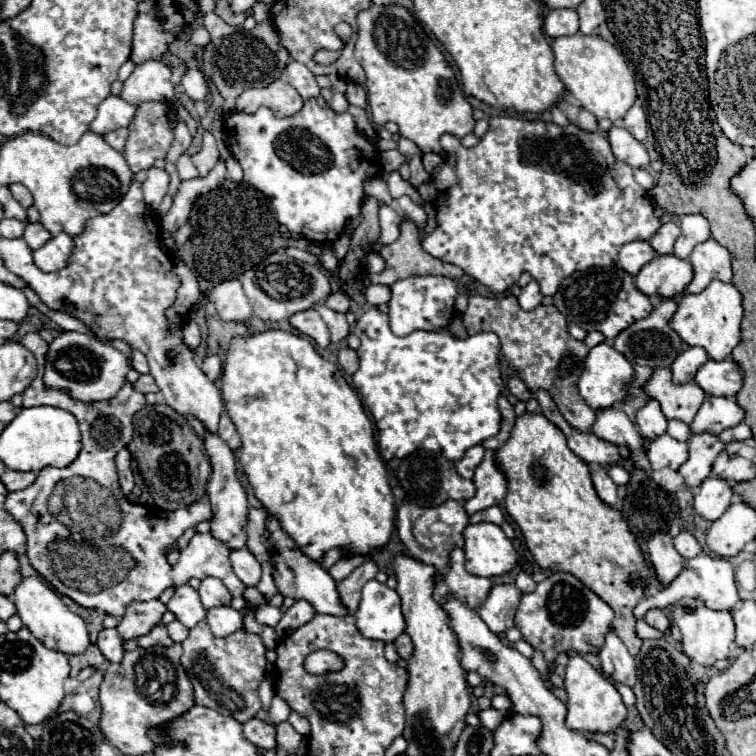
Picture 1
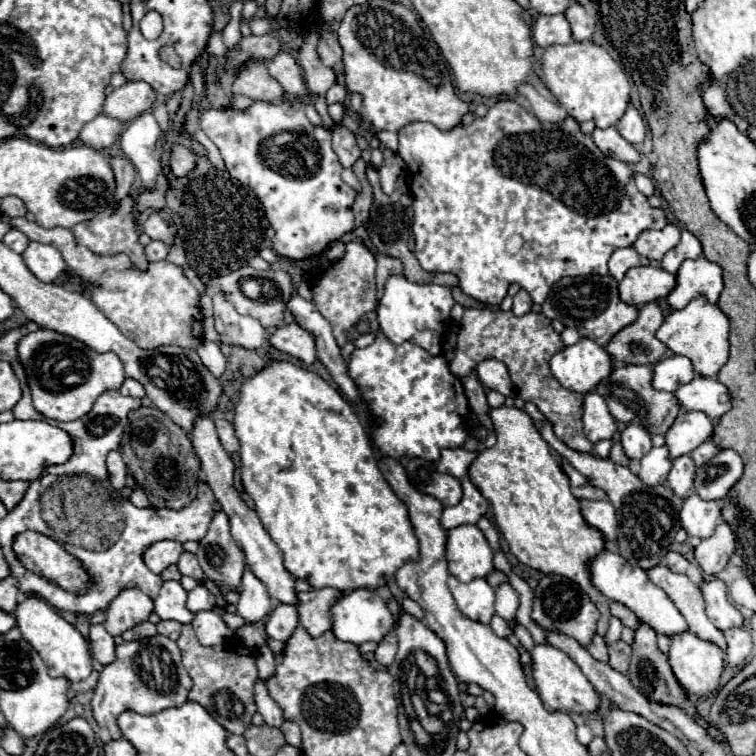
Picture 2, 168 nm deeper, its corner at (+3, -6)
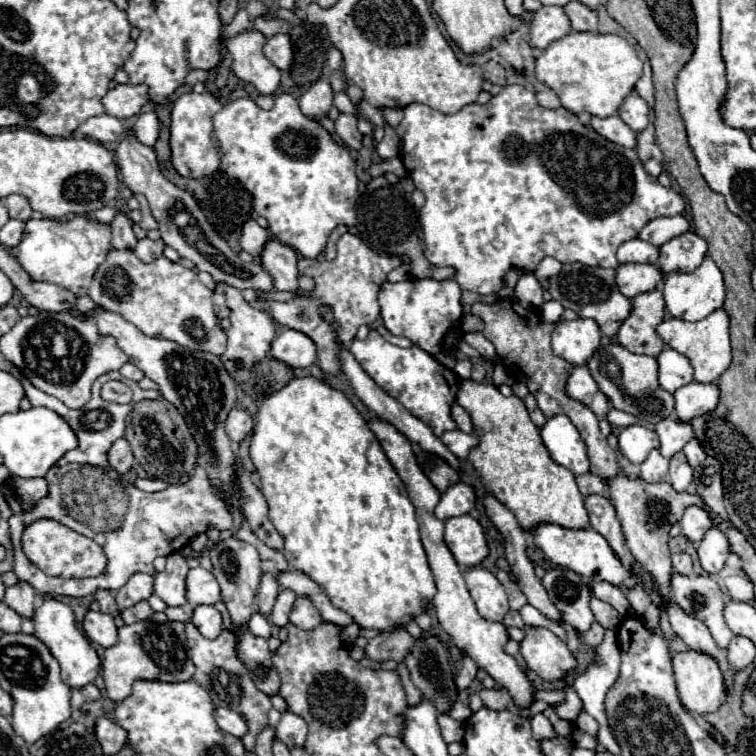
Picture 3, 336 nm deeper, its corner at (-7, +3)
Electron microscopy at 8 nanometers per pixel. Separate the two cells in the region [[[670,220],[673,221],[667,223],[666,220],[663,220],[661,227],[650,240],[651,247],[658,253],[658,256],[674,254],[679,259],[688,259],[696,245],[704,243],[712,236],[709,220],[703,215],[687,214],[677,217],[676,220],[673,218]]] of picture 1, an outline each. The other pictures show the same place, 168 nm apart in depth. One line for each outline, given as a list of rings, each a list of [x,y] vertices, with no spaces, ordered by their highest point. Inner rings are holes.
[[[687,214],[677,217],[676,221],[680,225],[681,236],[675,242],[673,254],[679,259],[688,259],[696,245],[712,236],[709,220],[703,215]]]
[[[671,218],[671,223],[663,220],[661,227],[650,240],[651,247],[660,255],[673,254],[675,242],[681,236],[681,229],[678,222]]]

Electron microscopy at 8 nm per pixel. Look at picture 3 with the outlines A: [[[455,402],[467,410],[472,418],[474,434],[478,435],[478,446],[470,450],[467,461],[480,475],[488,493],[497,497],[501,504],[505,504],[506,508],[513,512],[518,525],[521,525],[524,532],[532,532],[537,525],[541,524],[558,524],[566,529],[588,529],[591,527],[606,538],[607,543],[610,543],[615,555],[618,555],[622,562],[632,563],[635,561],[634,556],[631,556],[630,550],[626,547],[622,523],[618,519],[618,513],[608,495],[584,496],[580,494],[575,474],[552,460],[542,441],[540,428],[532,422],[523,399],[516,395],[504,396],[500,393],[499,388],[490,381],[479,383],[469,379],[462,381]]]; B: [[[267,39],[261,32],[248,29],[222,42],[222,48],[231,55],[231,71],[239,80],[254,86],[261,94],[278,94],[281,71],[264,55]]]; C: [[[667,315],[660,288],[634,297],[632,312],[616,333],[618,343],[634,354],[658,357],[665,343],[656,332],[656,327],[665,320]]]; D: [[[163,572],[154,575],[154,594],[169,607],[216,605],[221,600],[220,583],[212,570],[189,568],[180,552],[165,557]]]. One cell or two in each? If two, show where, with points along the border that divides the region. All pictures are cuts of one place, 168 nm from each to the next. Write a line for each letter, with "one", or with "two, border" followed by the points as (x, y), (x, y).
A: two, border (585, 496), (583, 505), (591, 526)
B: one
C: one
D: two, border (191, 568), (185, 577), (185, 595), (188, 603)

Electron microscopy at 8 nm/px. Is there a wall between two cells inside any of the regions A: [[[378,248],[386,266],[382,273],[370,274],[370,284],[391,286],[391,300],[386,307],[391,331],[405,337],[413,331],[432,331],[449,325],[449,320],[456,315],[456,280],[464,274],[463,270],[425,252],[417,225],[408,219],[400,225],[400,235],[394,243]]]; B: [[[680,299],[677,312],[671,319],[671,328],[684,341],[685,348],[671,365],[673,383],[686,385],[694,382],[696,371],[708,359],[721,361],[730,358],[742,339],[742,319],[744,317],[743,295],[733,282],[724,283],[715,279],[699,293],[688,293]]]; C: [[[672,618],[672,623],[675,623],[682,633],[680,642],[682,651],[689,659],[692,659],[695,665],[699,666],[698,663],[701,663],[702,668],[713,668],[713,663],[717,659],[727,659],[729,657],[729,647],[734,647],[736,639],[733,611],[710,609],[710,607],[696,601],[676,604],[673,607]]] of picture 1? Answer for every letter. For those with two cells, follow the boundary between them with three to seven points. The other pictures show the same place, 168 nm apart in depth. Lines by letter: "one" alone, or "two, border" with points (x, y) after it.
A: two, border (455, 280), (441, 275), (412, 275), (401, 278), (389, 285)
B: two, border (685, 346), (700, 346), (709, 358)
C: one

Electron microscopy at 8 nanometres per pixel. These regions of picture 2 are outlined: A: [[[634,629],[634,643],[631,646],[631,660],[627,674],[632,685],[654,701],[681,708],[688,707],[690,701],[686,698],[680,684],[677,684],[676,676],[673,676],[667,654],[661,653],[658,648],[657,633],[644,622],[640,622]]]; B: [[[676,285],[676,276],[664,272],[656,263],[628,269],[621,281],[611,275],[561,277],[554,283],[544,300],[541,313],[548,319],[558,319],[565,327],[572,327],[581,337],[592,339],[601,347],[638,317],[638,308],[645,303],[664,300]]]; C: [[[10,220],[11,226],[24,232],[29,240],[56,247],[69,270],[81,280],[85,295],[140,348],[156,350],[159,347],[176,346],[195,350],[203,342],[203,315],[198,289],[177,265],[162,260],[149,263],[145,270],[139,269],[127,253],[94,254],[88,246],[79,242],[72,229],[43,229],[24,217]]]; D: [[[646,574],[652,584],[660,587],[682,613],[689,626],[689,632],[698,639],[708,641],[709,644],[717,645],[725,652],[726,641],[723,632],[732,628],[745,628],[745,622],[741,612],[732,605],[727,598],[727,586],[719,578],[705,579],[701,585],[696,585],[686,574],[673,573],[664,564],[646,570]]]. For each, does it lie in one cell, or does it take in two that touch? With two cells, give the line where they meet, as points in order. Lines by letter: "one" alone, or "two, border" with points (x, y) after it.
A: one
B: two, border (619, 282), (617, 285), (618, 296), (625, 303), (637, 308)
C: one
D: two, border (699, 585), (705, 602), (706, 615), (722, 632)

